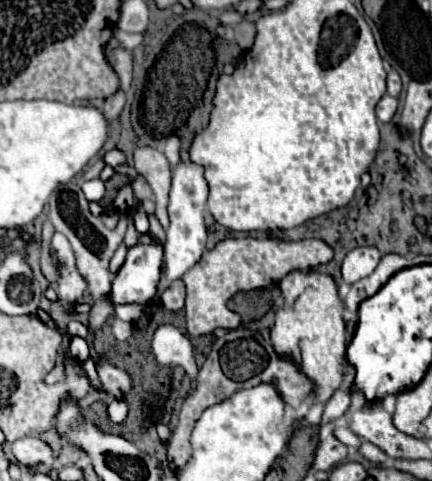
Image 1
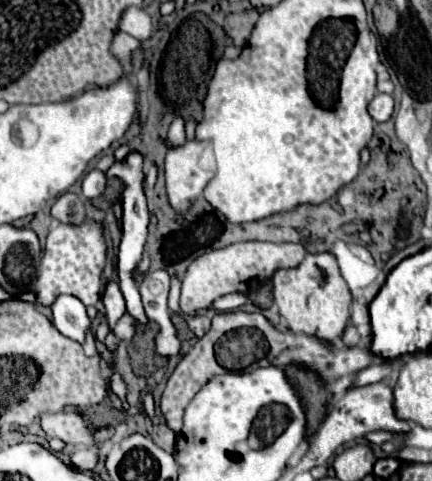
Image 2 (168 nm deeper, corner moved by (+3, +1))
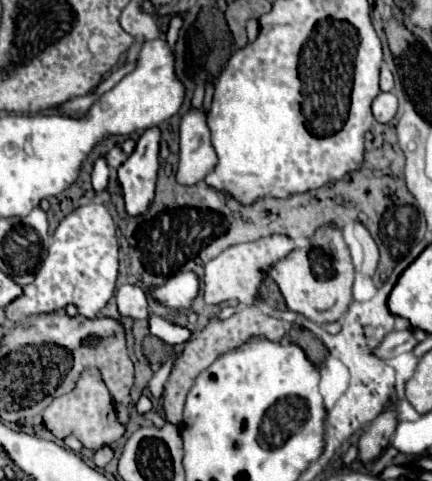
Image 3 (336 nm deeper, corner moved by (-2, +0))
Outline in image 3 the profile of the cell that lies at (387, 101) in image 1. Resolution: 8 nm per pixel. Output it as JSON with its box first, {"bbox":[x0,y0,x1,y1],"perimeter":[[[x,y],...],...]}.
{"bbox":[372,92,398,124],"perimeter":[[[380,92],[372,102],[372,114],[378,122],[386,124],[396,116],[398,110],[398,98],[392,92]]]}

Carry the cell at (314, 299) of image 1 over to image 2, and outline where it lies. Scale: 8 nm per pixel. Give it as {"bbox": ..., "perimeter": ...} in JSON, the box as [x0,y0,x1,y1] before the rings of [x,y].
{"bbox":[273,253,351,341],"perimeter":[[[307,253],[299,267],[277,269],[273,275],[273,295],[279,313],[287,319],[291,331],[323,337],[323,341],[335,341],[341,337],[349,319],[351,293],[339,273],[333,253]]]}

